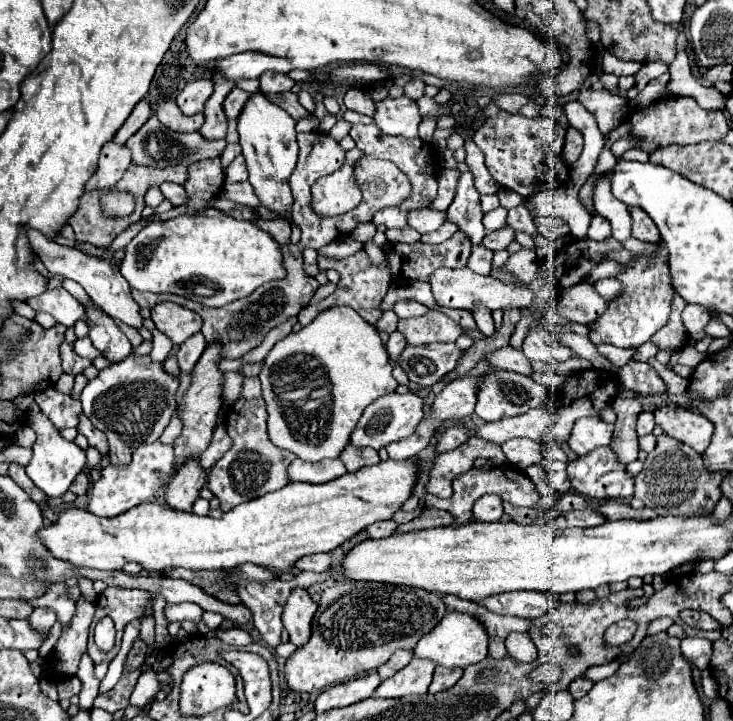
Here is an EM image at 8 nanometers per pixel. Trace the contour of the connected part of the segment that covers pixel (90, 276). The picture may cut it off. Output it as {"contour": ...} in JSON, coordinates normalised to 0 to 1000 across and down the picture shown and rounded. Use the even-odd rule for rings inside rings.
{"contour":[[[44,319],[38,325],[38,330],[41,330],[41,338],[44,338],[46,350],[52,352],[52,358],[57,361],[57,366],[63,369],[63,374],[68,380],[87,383],[87,386],[95,386],[95,388],[106,391],[117,402],[117,408],[126,413],[126,419],[131,424],[136,424],[156,444],[166,444],[169,449],[175,449],[180,455],[194,452],[194,438],[188,436],[188,422],[183,419],[183,413],[177,408],[177,397],[175,397],[172,386],[166,386],[164,377],[156,372],[156,363],[168,359],[171,344],[161,347],[153,361],[136,361],[136,358],[128,358],[128,355],[117,355],[115,350],[109,350],[104,344],[93,344],[93,341],[82,341],[76,336],[68,336],[49,319]]]}

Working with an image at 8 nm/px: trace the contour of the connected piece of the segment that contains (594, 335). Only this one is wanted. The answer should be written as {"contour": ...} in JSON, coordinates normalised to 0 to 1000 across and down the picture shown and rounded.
{"contour":[[[898,347],[892,350],[873,350],[859,361],[857,366],[846,369],[846,377],[840,386],[849,391],[851,402],[829,419],[827,433],[810,444],[805,458],[808,477],[835,477],[840,483],[873,483],[879,474],[884,474],[898,455],[903,455],[914,438],[917,416],[920,416],[920,397],[914,394],[914,369],[911,361],[903,361],[898,355]]]}

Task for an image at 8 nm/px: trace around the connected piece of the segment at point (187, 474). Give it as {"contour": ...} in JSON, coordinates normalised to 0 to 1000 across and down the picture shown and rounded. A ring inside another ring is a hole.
{"contour":[[[270,638],[251,641],[237,655],[235,669],[224,680],[226,702],[246,710],[262,710],[262,702],[278,671],[281,671],[281,655],[270,646]]]}

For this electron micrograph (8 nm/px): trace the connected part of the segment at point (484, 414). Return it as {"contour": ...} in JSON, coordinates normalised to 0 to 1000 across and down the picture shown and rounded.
{"contour":[[[666,513],[652,527],[652,549],[649,549],[647,574],[663,585],[677,585],[682,580],[718,574],[720,569],[734,566],[745,555],[748,555],[748,541],[742,535],[731,533],[723,521],[712,521],[712,519],[690,516],[690,513]]]}

